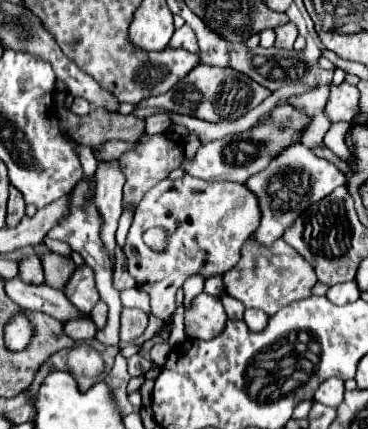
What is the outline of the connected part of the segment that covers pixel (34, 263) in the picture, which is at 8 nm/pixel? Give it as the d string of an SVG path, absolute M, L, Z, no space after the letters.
M27 255L19 261L19 275L23 281L41 285L43 283L43 269L41 269L41 261L37 255Z

